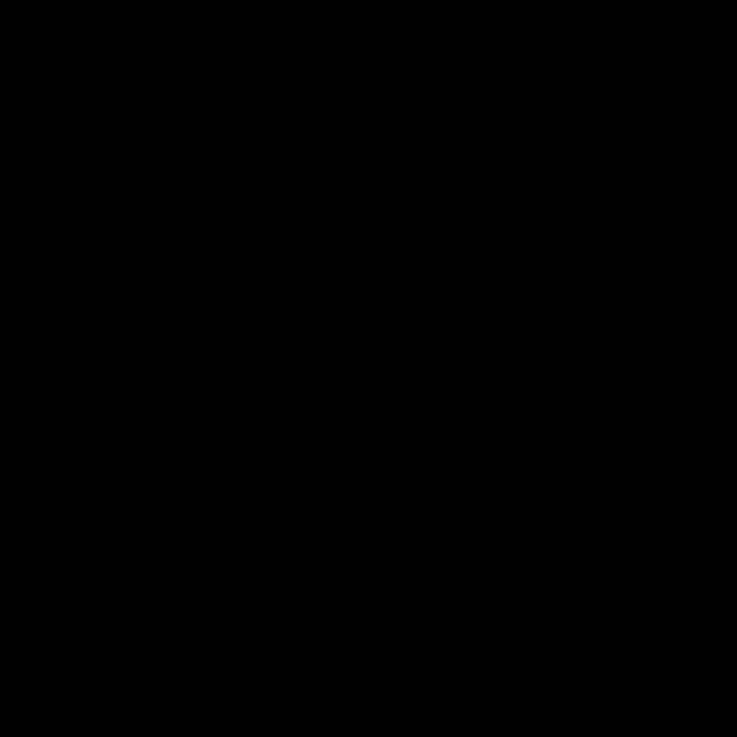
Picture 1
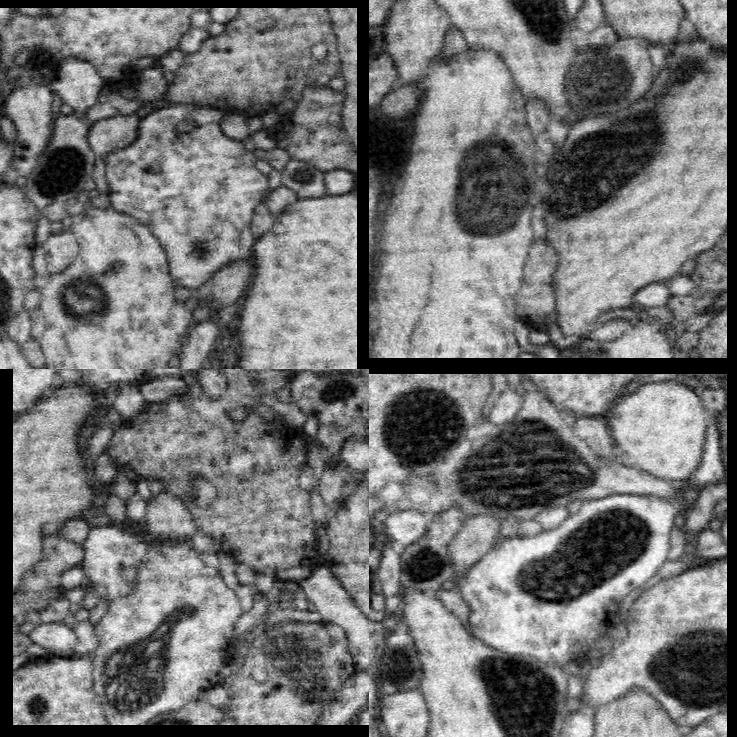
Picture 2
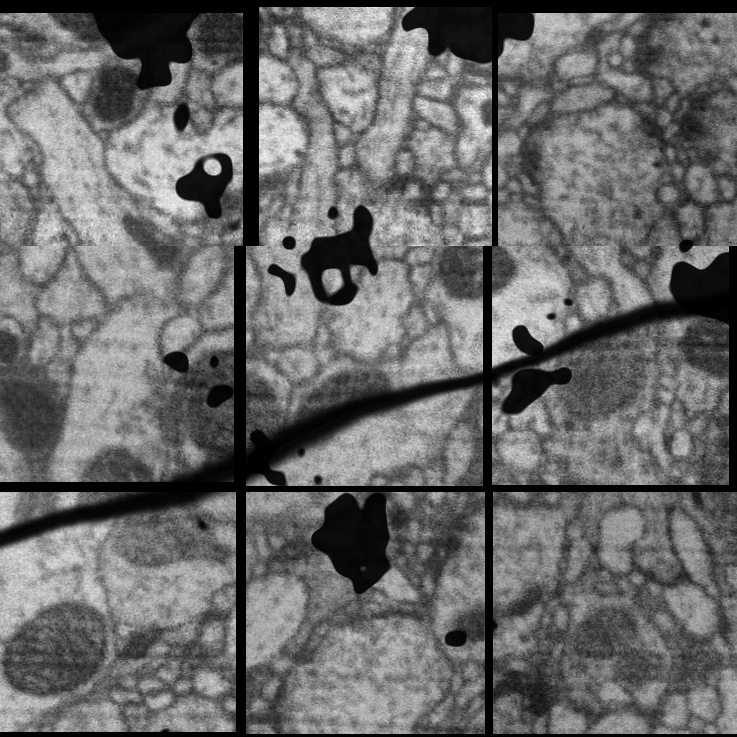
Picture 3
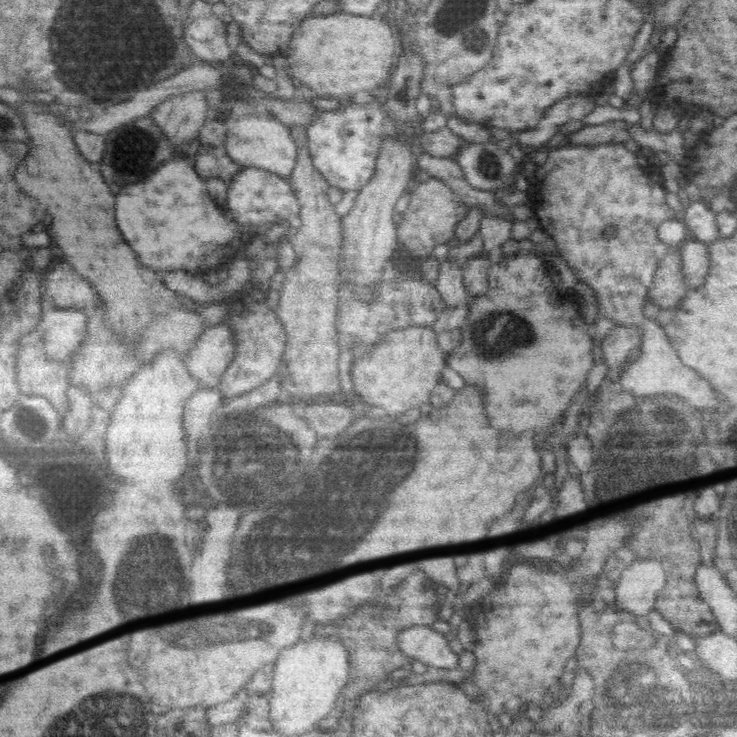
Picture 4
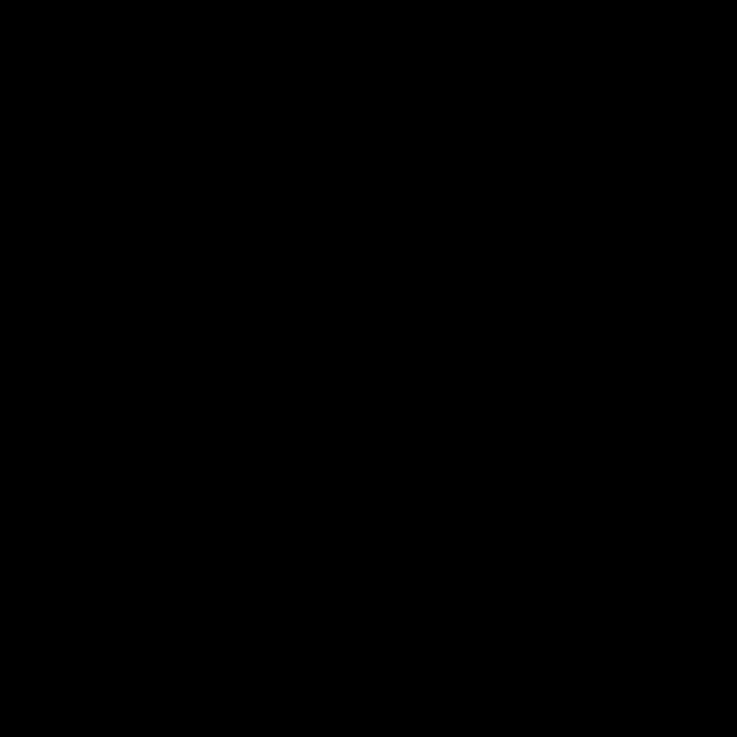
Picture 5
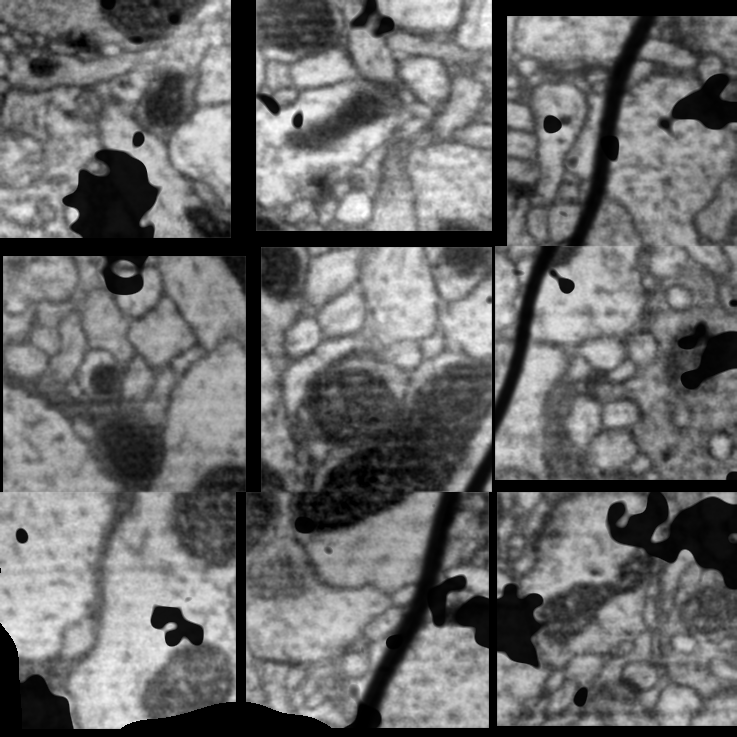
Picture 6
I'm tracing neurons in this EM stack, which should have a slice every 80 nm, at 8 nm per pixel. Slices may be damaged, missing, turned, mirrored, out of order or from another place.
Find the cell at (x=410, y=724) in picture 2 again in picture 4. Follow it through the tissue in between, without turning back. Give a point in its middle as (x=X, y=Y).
(x=62, y=330)

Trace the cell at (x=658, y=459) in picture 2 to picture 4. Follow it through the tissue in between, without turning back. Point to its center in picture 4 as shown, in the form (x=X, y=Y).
(x=339, y=56)

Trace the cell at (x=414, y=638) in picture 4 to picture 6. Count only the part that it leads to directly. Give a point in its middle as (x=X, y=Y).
(x=480, y=581)

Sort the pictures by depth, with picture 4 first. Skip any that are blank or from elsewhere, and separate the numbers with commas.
4, 3, 6, 2

